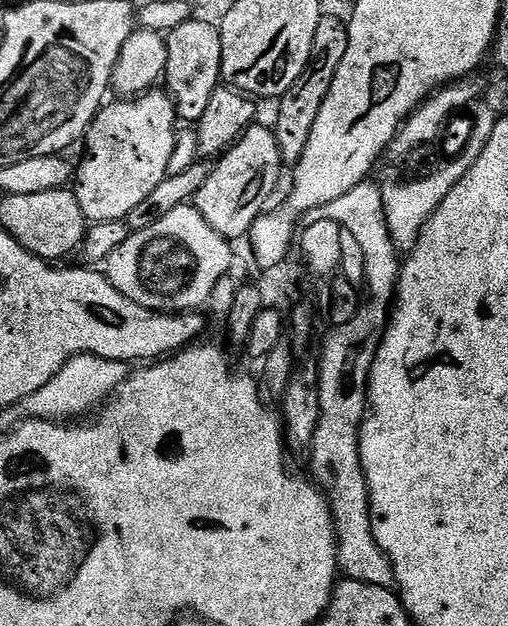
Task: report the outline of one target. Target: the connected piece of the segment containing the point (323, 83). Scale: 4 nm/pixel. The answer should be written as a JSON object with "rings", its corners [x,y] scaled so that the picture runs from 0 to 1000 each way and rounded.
{"rings":[[[630,26],[624,51],[616,56],[616,81],[608,88],[608,101],[600,101],[600,113],[585,120],[585,133],[577,133],[577,139],[569,139],[569,145],[545,161],[549,176],[541,181],[537,211],[559,265],[587,264],[600,248],[608,216],[616,216],[616,196],[624,196],[624,184],[632,184],[632,171],[648,152],[648,139],[656,139],[656,126],[663,126],[663,107],[671,107],[671,94],[679,94],[685,75],[683,34],[667,27]]]}

